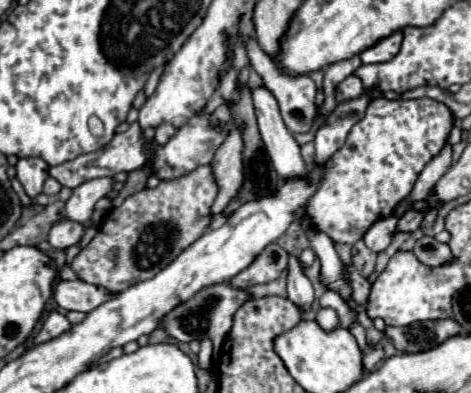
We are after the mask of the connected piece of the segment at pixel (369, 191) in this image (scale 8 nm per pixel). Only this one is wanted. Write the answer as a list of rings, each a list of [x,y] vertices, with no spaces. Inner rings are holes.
[[[430,98],[372,100],[366,116],[350,130],[346,144],[326,164],[322,182],[306,204],[312,224],[334,242],[358,242],[376,220],[392,216],[394,208],[412,192],[418,174],[444,148],[452,124],[452,110]]]

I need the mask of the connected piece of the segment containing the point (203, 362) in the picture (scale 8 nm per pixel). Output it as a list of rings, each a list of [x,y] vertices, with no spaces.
[[[204,338],[198,354],[198,366],[200,368],[210,368],[210,358],[212,358],[212,340]]]

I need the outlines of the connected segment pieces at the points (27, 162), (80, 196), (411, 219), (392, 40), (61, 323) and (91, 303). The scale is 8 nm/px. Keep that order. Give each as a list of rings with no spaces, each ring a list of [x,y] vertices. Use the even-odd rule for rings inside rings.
[[[20,158],[16,164],[16,178],[22,182],[26,194],[36,198],[48,178],[48,164],[42,158]]]
[[[98,178],[74,188],[70,200],[66,202],[64,218],[86,224],[92,216],[94,204],[112,190],[112,184],[114,184],[112,178]]]
[[[406,212],[404,216],[400,216],[400,222],[398,222],[398,230],[406,230],[406,232],[414,232],[420,222],[422,222],[424,214],[420,212]]]
[[[396,32],[394,36],[388,36],[386,40],[382,40],[382,44],[376,44],[374,48],[368,48],[366,52],[362,52],[362,64],[374,64],[374,62],[388,62],[392,60],[402,44],[402,32]]]
[[[48,312],[46,320],[44,320],[44,326],[40,330],[40,334],[34,338],[34,344],[42,344],[42,342],[48,342],[60,334],[64,334],[66,330],[70,330],[72,324],[66,320],[64,314],[60,312]]]
[[[60,280],[54,288],[54,300],[64,310],[90,312],[108,298],[112,298],[108,292],[102,292],[102,288],[82,280]]]

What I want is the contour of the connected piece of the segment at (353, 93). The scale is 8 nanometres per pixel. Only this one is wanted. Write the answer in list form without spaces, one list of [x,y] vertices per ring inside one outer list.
[[[352,74],[352,76],[348,76],[348,78],[338,86],[338,90],[336,90],[336,100],[338,100],[338,104],[342,104],[342,102],[348,102],[348,100],[360,98],[362,92],[364,92],[362,82]]]

